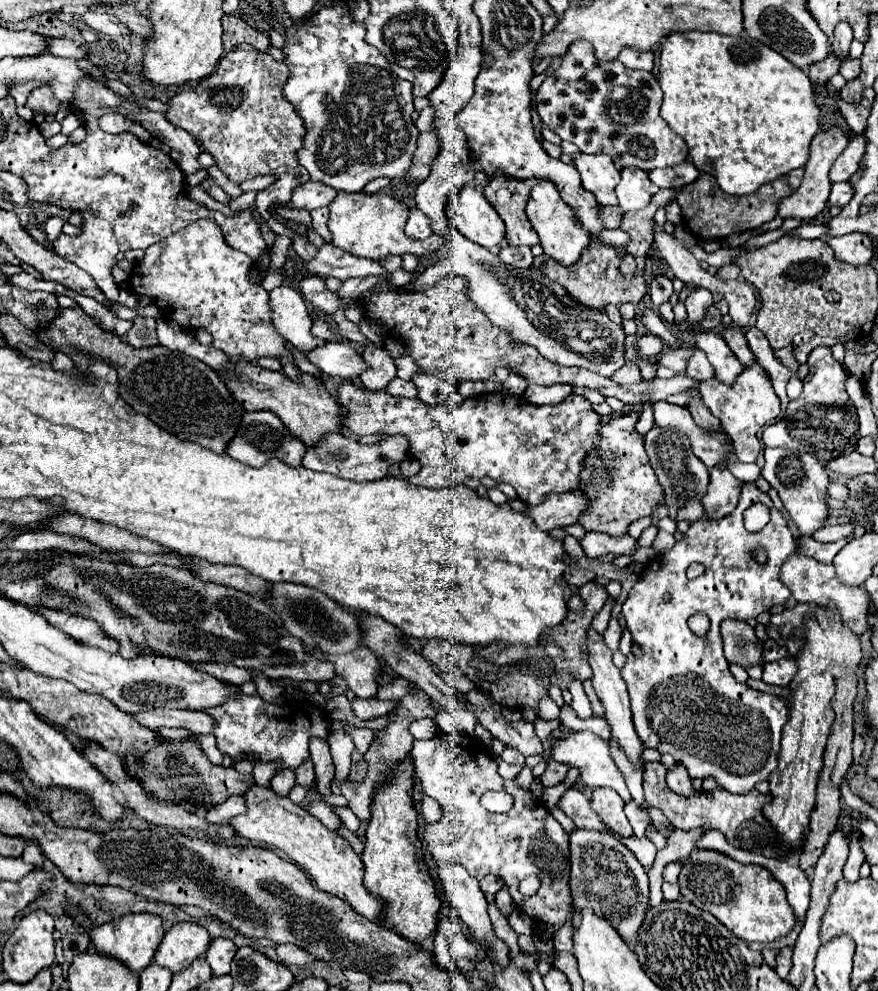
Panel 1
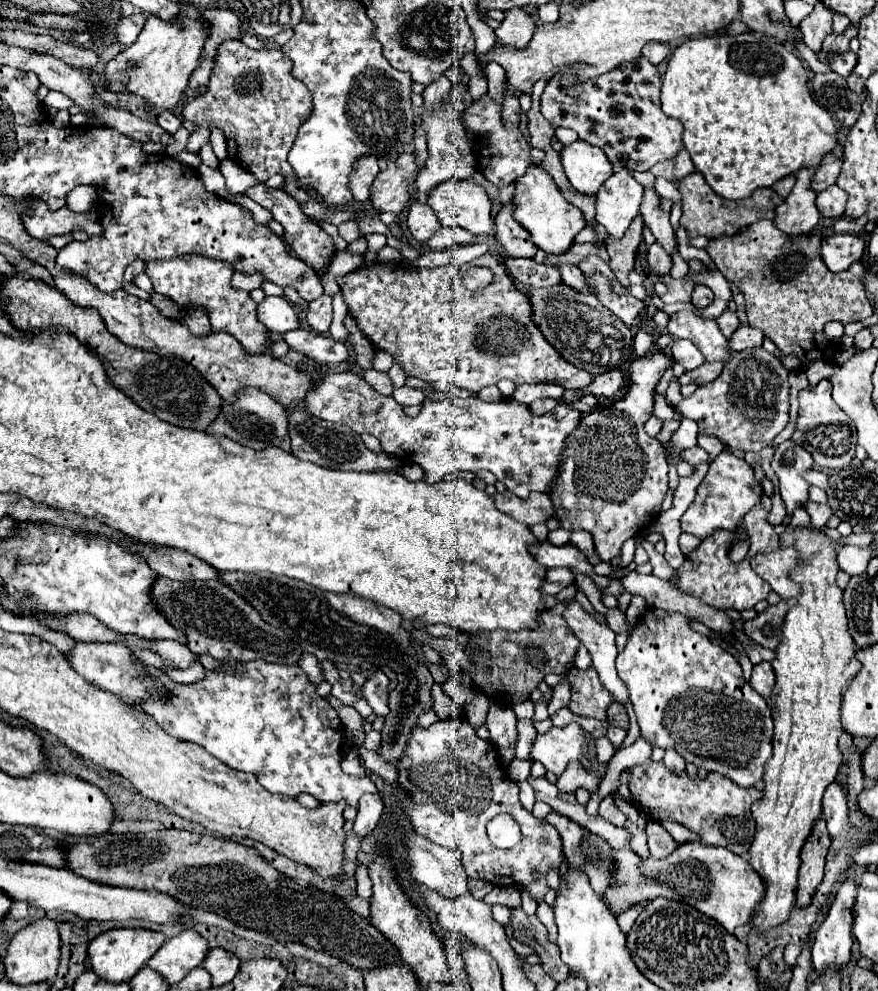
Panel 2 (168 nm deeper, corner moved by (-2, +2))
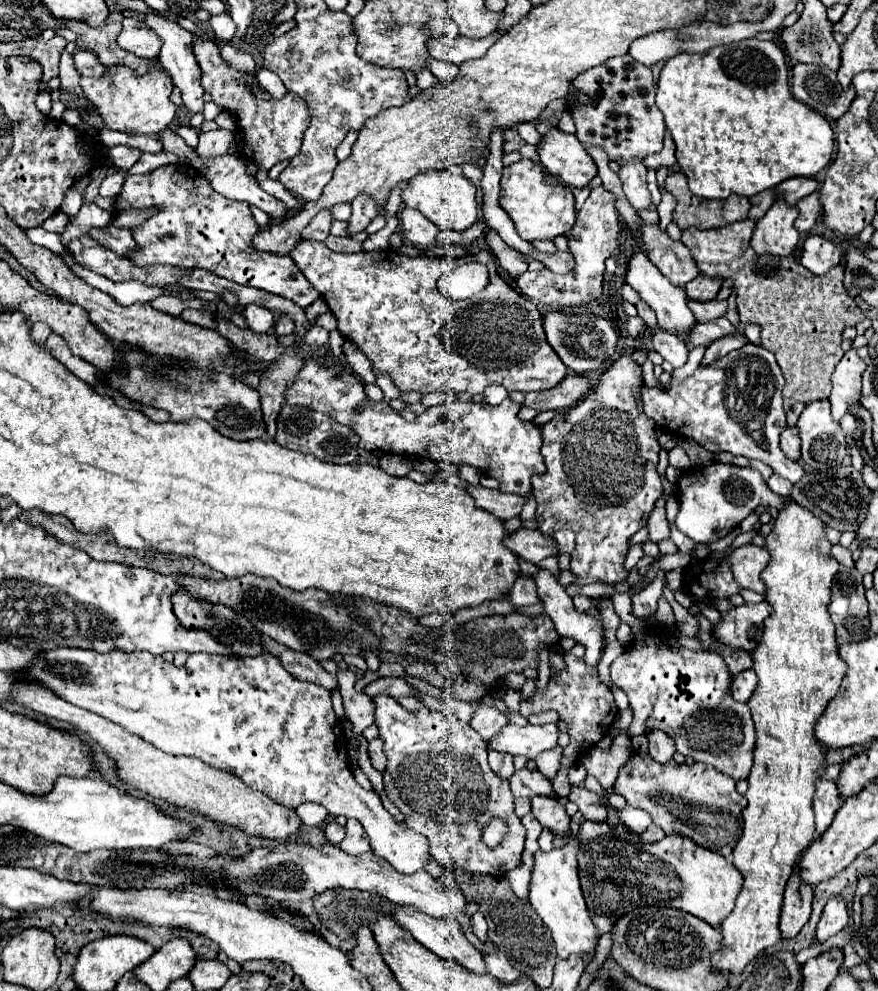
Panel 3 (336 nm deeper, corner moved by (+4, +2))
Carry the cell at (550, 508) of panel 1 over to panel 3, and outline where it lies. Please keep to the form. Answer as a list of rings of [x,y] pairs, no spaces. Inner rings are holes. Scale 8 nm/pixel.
[[[470,485],[468,493],[474,497],[478,507],[490,511],[492,515],[500,517],[502,521],[518,517],[522,507],[526,505],[526,497],[522,497],[522,495],[502,493],[498,489],[486,489],[482,485]]]

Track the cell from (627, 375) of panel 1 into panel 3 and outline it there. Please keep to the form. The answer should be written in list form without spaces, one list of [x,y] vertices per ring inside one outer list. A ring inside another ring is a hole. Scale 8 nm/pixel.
[[[570,373],[562,383],[558,383],[552,389],[528,393],[524,405],[532,407],[532,409],[540,409],[540,411],[572,409],[588,395],[590,389],[592,389],[592,385],[590,385],[588,377]]]

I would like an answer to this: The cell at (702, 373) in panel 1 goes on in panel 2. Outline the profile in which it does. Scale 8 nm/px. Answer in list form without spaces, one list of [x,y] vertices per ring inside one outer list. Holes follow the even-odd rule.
[[[676,339],[676,341],[672,341],[670,353],[672,353],[674,361],[680,363],[686,371],[696,369],[698,365],[704,363],[702,353],[700,353],[700,351],[694,347],[694,343],[690,343],[688,339]]]

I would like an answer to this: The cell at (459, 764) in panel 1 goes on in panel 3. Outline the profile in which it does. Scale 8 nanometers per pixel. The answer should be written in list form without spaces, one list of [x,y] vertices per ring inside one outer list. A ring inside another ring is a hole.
[[[376,695],[376,697],[372,697],[372,701],[374,701],[374,705],[376,705],[376,713],[374,713],[376,725],[378,725],[378,729],[380,729],[380,737],[384,739],[384,753],[386,753],[386,757],[388,757],[388,765],[386,765],[386,773],[384,773],[384,791],[386,791],[388,799],[406,815],[406,821],[404,821],[404,823],[406,823],[412,831],[422,833],[424,837],[428,837],[428,841],[430,841],[430,851],[432,851],[434,859],[436,859],[440,865],[444,865],[446,869],[450,869],[450,871],[452,871],[452,869],[462,869],[462,871],[466,871],[466,873],[482,873],[482,875],[496,875],[496,869],[498,869],[500,873],[506,873],[506,869],[518,867],[518,865],[520,865],[520,855],[522,855],[522,851],[524,851],[526,829],[524,829],[520,817],[514,813],[514,797],[512,797],[512,793],[510,793],[508,781],[500,779],[500,777],[490,769],[490,765],[488,765],[488,761],[486,761],[486,751],[488,751],[486,741],[480,739],[480,735],[478,735],[468,723],[462,723],[460,719],[456,719],[456,717],[450,715],[450,713],[444,713],[444,711],[430,711],[430,709],[426,709],[426,707],[420,709],[420,711],[416,711],[416,713],[410,713],[410,711],[406,711],[396,699],[386,697],[386,695]],[[490,817],[508,819],[508,825],[510,825],[508,835],[504,837],[502,845],[500,845],[498,849],[494,849],[494,851],[488,849],[488,847],[482,843],[480,833],[478,833],[478,823],[486,823]]]

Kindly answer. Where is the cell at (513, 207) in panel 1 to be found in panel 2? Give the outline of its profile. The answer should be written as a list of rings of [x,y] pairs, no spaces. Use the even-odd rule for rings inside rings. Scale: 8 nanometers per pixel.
[[[512,203],[502,205],[502,209],[496,215],[496,239],[504,247],[506,255],[510,257],[534,257],[538,247],[532,243],[530,233],[520,227],[520,223],[512,217]]]

